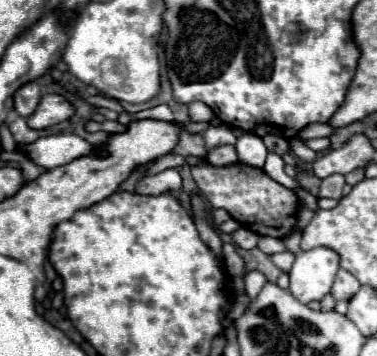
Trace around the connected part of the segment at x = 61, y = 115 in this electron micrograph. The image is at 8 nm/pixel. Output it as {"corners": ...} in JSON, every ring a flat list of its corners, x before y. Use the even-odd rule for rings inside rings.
{"corners":[[47,93,41,97,39,107,35,109,35,113,27,119,29,127,33,129,45,129,51,125,57,125,61,121,71,119,75,113,73,105,59,93]]}

